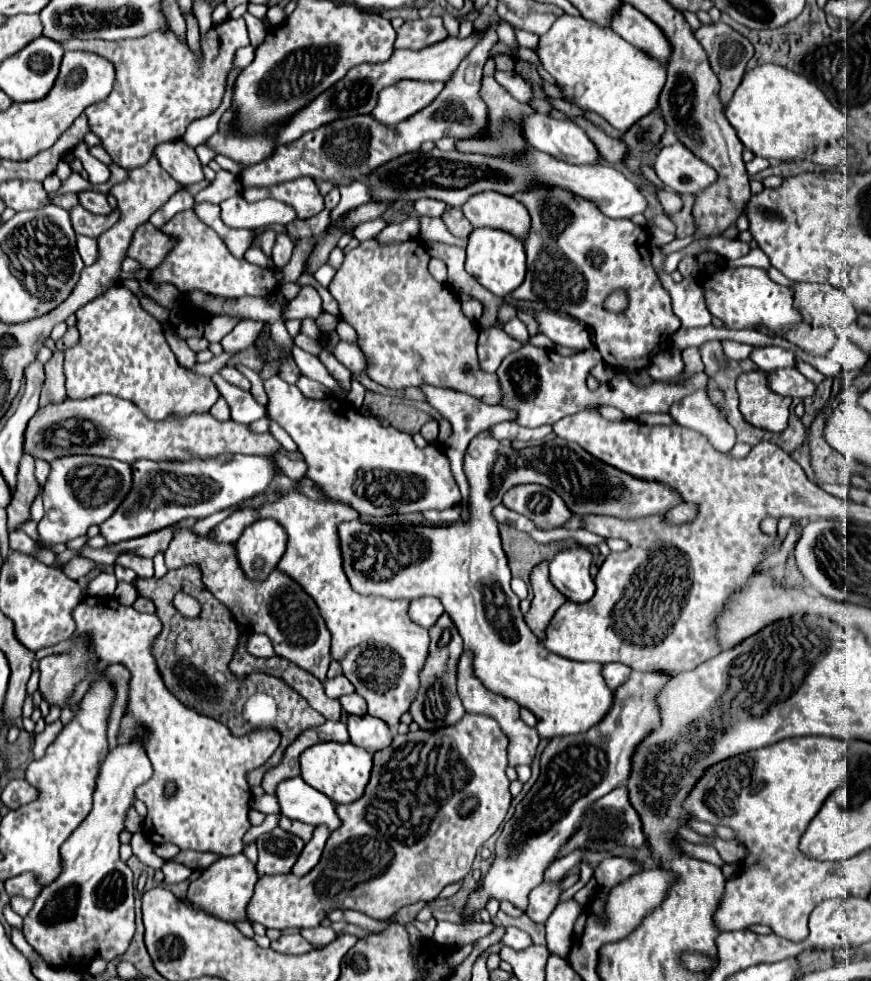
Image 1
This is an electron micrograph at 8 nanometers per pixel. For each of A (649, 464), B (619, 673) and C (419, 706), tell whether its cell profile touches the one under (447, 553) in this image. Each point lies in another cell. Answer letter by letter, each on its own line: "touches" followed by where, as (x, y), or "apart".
A: touches (619, 469)
B: touches (605, 680)
C: touches (456, 629)

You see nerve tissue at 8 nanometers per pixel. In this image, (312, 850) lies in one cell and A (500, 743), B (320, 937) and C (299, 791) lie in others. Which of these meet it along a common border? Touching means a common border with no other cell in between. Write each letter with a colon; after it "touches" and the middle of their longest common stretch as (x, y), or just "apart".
A: touches (318, 860)
B: apart
C: touches (325, 826)

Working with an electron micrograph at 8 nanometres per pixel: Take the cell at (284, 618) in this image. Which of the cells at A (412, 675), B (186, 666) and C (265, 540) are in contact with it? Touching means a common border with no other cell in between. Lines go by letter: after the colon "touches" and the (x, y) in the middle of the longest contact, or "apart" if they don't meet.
A: touches (316, 605)
B: touches (208, 589)
C: touches (244, 572)

